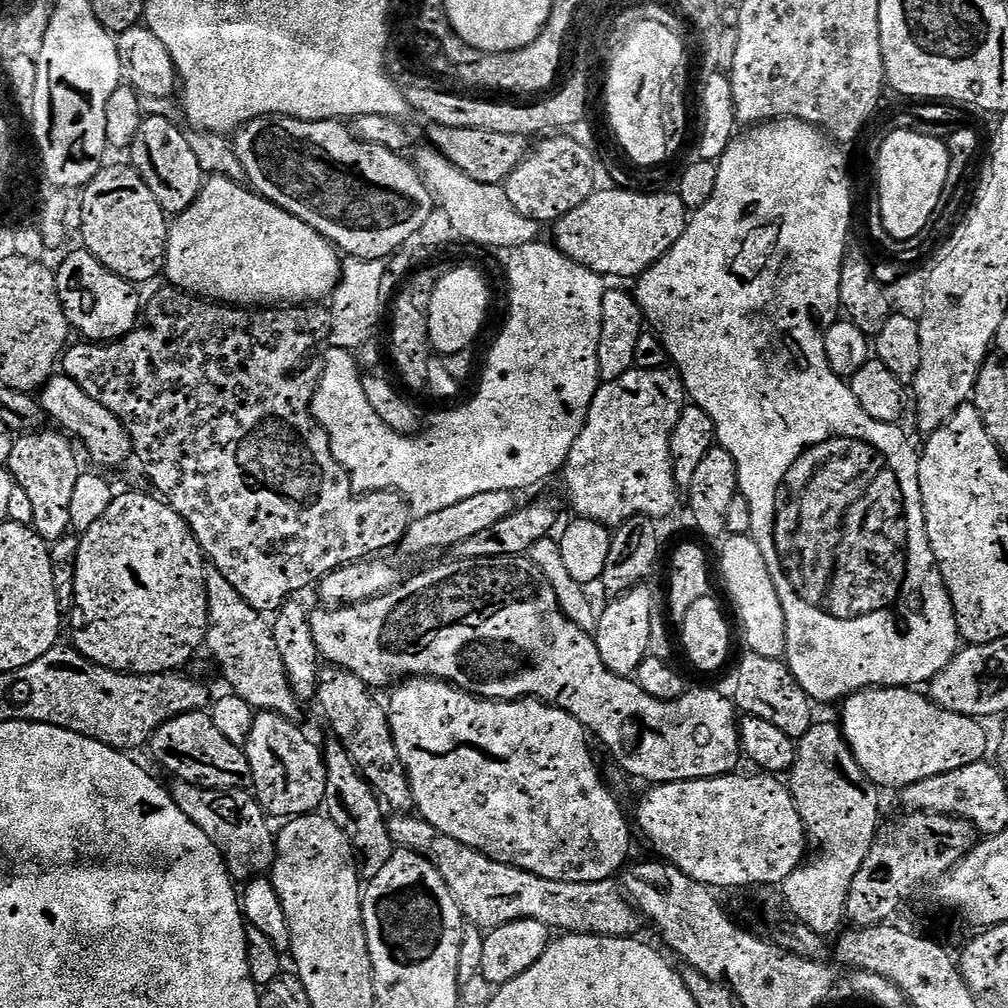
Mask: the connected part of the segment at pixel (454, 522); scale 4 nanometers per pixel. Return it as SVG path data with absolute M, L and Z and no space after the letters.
M490 490L490 494L474 494L474 498L466 498L455 506L449 506L447 510L416 516L404 537L400 539L399 551L404 551L408 556L424 556L427 552L440 552L443 548L454 550L462 542L466 542L466 538L471 538L473 534L478 534L489 526L495 526L496 523L502 522L502 518L516 511L516 500L517 497L513 493Z

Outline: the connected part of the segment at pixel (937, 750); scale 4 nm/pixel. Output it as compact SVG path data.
M912 686L903 688L863 688L860 692L843 701L844 713L838 719L839 727L844 734L844 741L850 746L858 766L868 775L876 787L881 790L895 788L901 790L912 783L923 779L934 778L935 775L946 774L948 771L959 770L962 766L979 764L989 755L988 732L979 719L960 716L940 707L935 700L924 696L923 691Z

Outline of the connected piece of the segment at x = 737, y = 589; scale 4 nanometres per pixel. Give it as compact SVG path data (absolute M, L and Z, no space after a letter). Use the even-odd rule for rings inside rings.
M751 535L728 536L723 544L720 572L724 575L728 596L736 607L736 616L744 627L747 651L762 654L762 658L779 660L784 656L786 646L786 622L782 614L782 602L778 602L778 590L774 590L770 570L766 570L766 558L762 558L762 550L758 550Z

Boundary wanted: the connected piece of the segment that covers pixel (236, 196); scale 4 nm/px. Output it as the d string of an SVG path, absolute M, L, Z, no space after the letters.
M213 175L200 190L200 197L184 212L179 213L171 221L168 230L168 255L164 257L164 272L168 276L167 283L205 300L223 302L229 306L308 306L313 302L324 302L329 299L336 285L341 281L342 256L339 251L322 234L318 234L306 222L294 218L277 204L270 203L255 191L249 190L243 183L228 180L225 176Z

